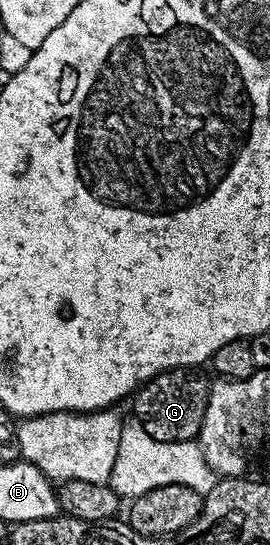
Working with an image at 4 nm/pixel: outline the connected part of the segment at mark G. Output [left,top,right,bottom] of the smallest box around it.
[134,368,209,442]

